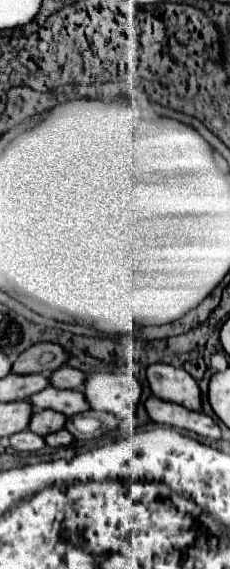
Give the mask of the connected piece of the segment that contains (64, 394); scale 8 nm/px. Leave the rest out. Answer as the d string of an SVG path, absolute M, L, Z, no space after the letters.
M48 387L40 393L36 393L32 397L32 405L36 405L36 409L56 409L64 415L76 415L82 411L88 411L90 405L84 397L82 391L72 391L72 389L56 389L56 387Z

